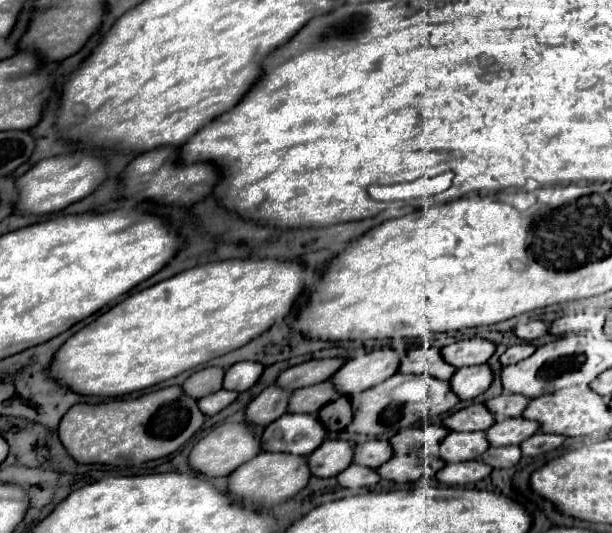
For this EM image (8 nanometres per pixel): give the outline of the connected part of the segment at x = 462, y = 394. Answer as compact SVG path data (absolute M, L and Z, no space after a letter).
M487 364L483 366L469 366L455 370L455 376L451 376L449 384L457 392L459 400L473 400L475 396L483 394L493 380L493 374Z

